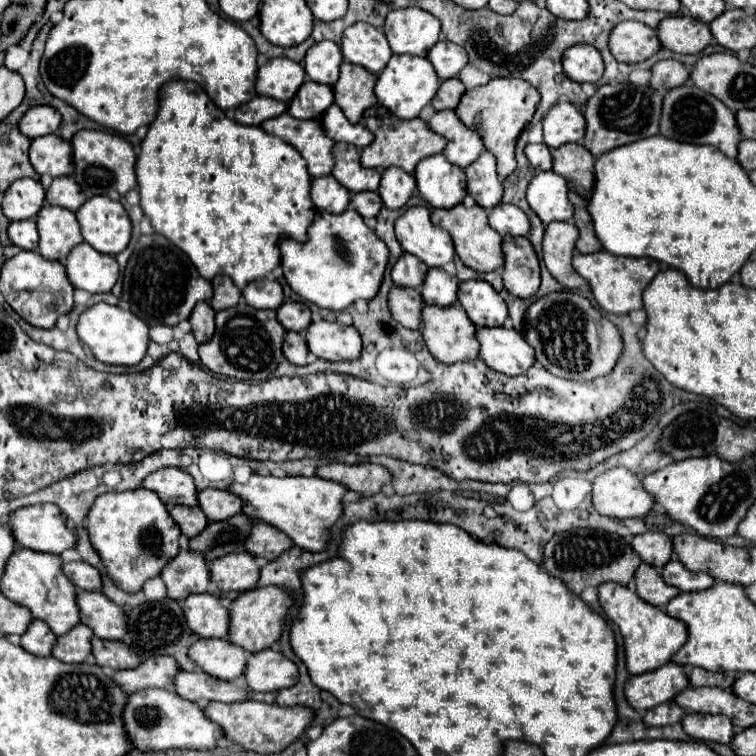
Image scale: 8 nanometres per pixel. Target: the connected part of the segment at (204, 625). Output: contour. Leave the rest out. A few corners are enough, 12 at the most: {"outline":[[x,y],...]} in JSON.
{"outline":[[203,592],[183,600],[187,624],[201,638],[229,636],[229,608]]}

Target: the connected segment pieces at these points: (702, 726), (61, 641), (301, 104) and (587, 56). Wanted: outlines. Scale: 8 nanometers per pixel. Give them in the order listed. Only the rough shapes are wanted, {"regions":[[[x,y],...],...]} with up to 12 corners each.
{"regions":[[[687,714],[683,730],[695,740],[729,744],[735,726],[727,716]],[[77,624],[57,638],[53,656],[69,664],[91,656],[91,628]],[[303,82],[287,112],[319,118],[333,104],[333,88]],[[595,46],[565,50],[563,70],[577,84],[603,76]]]}

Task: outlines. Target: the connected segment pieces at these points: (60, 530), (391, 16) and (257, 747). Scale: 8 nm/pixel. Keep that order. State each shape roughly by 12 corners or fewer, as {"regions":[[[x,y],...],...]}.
{"regions":[[[55,504],[19,508],[17,542],[61,554],[77,542]],[[421,8],[387,14],[393,54],[427,56],[441,24]],[[209,702],[227,738],[285,750],[315,718],[307,706]]]}

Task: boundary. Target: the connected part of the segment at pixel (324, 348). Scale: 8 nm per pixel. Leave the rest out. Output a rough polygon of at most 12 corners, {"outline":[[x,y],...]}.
{"outline":[[313,322],[309,352],[329,362],[355,360],[361,338],[353,326]]}

